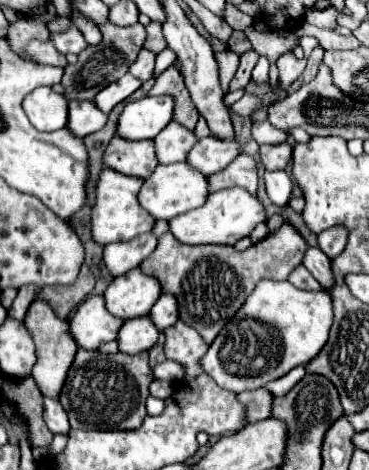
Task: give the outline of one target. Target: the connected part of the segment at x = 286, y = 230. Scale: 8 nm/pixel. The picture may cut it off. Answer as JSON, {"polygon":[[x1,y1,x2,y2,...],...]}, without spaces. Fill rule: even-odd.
{"polygon":[[284,223,278,231,268,233,262,241,246,251,236,251,228,245,184,245,172,233,158,239,158,247,140,269,160,279,164,293,174,293,178,299,180,319,194,325,210,345,230,317,242,307,254,285,262,279,286,281,288,275,302,265,308,245,296,227]]}

